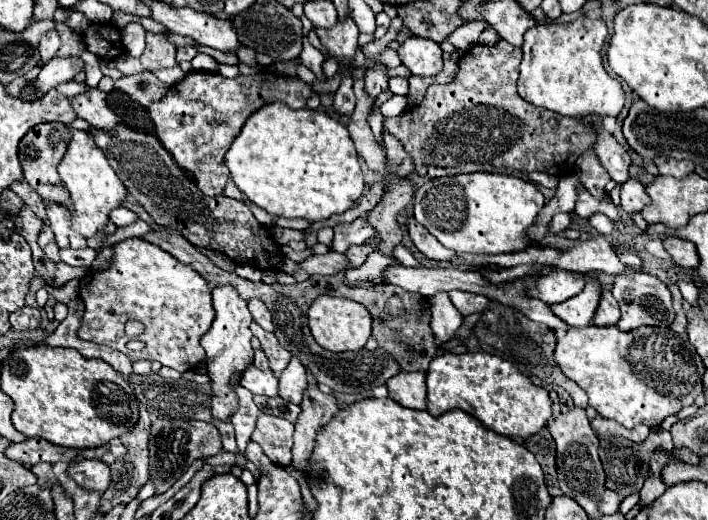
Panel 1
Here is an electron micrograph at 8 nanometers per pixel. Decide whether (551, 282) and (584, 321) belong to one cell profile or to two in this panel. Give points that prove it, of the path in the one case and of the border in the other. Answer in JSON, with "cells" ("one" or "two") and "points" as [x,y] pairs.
{"cells":"two","points":[[549,307],[563,303],[581,293],[585,287],[586,275]]}

